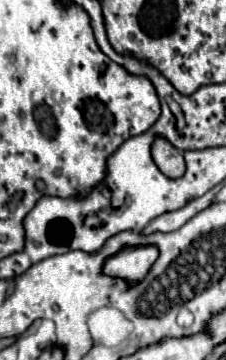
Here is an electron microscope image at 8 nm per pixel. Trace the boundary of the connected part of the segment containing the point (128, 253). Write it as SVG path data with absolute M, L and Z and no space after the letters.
M155 245L123 247L121 251L105 259L103 273L109 277L123 279L129 285L135 285L147 277L157 257L159 257L159 249Z

